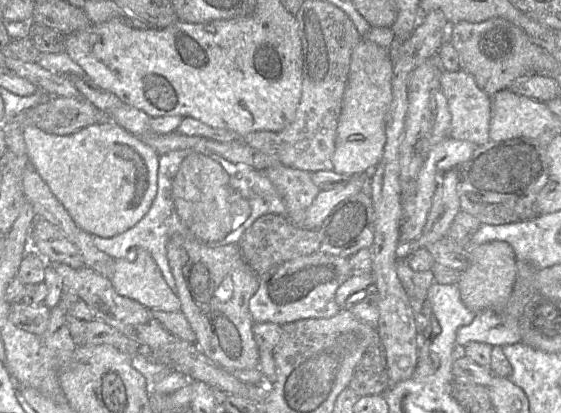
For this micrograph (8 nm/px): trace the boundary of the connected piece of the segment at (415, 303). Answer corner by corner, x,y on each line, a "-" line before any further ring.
406,258
397,259
396,269
407,296
416,313
421,312
428,290
434,282
433,269
426,271
414,271
408,264

